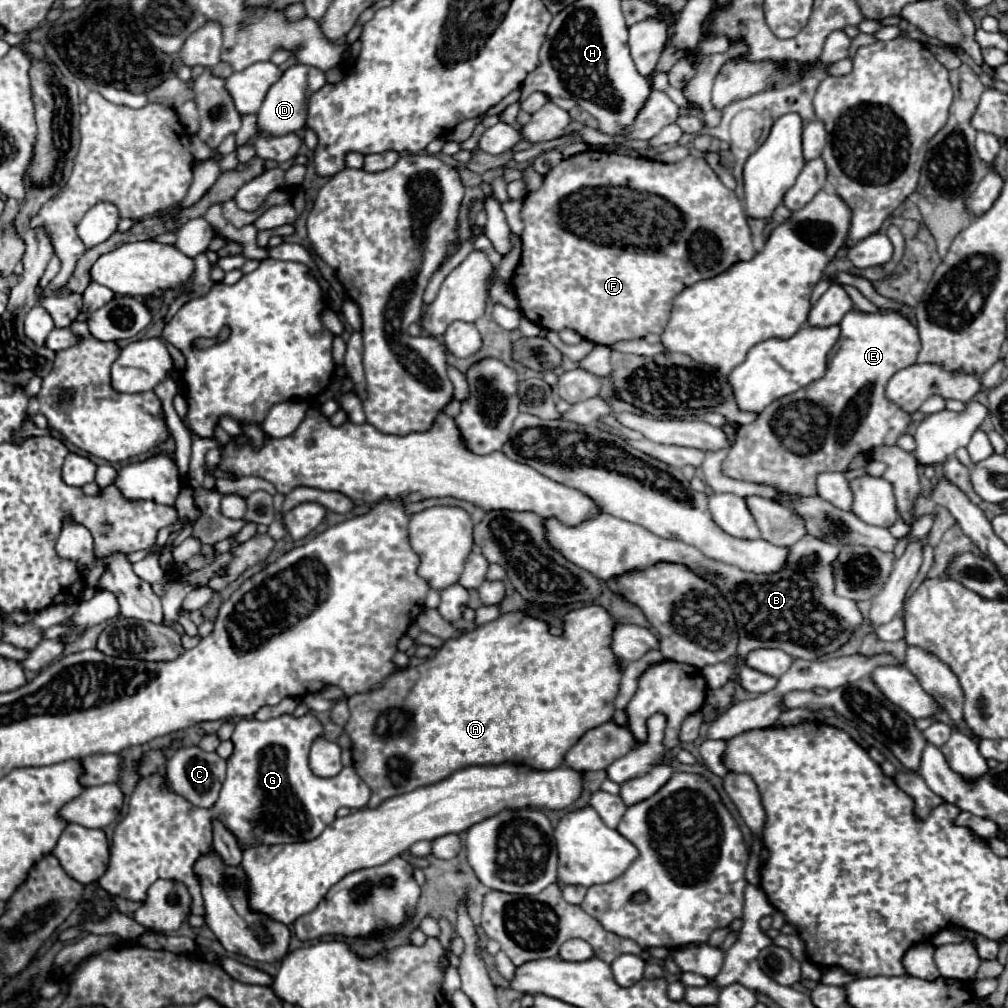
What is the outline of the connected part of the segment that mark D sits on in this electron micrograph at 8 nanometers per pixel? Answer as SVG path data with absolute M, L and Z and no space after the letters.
M292 65L288 67L282 77L268 89L266 99L258 111L258 129L268 131L270 135L288 135L290 131L296 133L306 125L306 113L308 113L308 99L312 93L316 93L326 83L326 77L320 69L314 69L310 65Z

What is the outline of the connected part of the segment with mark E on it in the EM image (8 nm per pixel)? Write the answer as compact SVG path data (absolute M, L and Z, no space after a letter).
M850 311L844 315L844 319L840 321L840 339L836 343L836 347L832 349L830 353L830 359L828 359L828 369L826 369L826 375L818 381L812 381L810 385L786 395L786 397L780 397L778 401L772 401L762 413L758 413L756 421L750 423L750 425L740 425L738 427L738 435L736 435L736 441L732 445L732 449L728 451L724 463L722 463L722 473L732 477L732 479L742 479L742 481L752 481L752 483L762 483L762 485L770 485L770 487L776 487L780 491L786 491L786 493L794 493L794 495L804 495L804 497L810 497L810 495L816 495L816 477L818 473L826 473L826 471L844 471L848 467L848 463L860 455L860 453L870 453L870 449L878 447L878 445L894 445L898 441L900 435L906 433L908 425L910 425L910 415L904 411L904 409L898 409L898 405L894 405L886 395L884 395L884 389L886 389L886 383L888 379L900 371L902 367L908 367L916 361L918 357L918 351L920 351L920 337L918 337L918 329L904 317L900 317L898 313L894 311L878 311L878 313L862 313L862 311Z

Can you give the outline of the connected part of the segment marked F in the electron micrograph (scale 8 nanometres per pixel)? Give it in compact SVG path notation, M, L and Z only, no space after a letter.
M600 151L578 153L570 159L560 161L554 169L550 169L550 173L546 173L544 177L542 187L526 195L522 207L522 219L526 225L522 231L522 259L512 277L512 285L520 301L522 315L526 315L532 323L546 329L554 329L554 331L572 329L578 335L582 335L586 341L594 341L596 345L614 345L616 341L642 339L648 333L660 335L670 319L672 301L684 287L690 287L702 279L716 277L736 261L748 261L756 255L752 245L752 233L740 199L732 189L726 189L722 185L722 181L706 165L704 159L694 155L688 155L676 163L662 163L646 157L626 157L618 153L600 153Z

